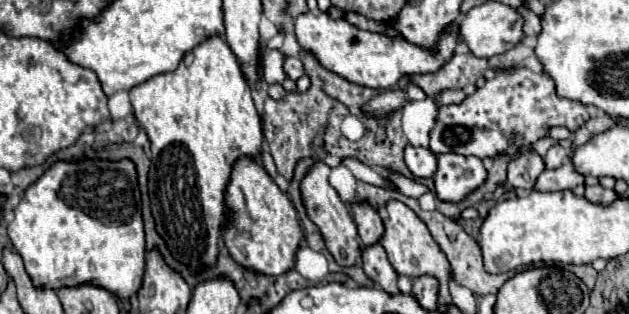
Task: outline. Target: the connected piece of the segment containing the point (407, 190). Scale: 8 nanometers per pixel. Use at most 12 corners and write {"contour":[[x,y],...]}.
{"contour":[[388,171],[386,177],[400,193],[422,197],[430,191],[426,185]]}

